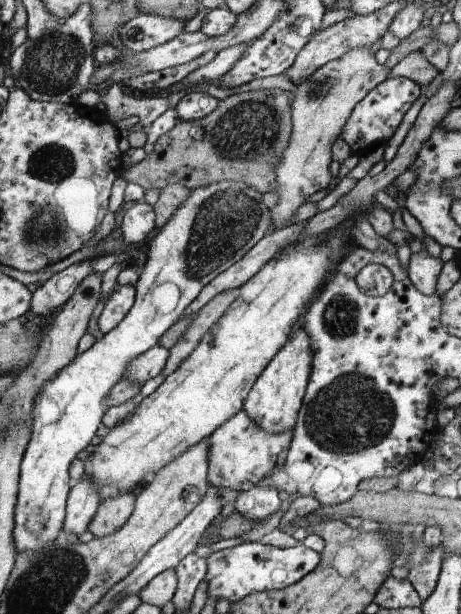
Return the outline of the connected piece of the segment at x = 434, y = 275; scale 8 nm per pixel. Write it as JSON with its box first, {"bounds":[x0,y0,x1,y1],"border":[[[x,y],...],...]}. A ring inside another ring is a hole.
{"bounds":[408,250,444,296],"border":[[[419,250],[410,256],[408,269],[411,280],[418,290],[427,296],[435,295],[437,282],[439,282],[444,262],[440,258],[434,258],[426,250]]]}

